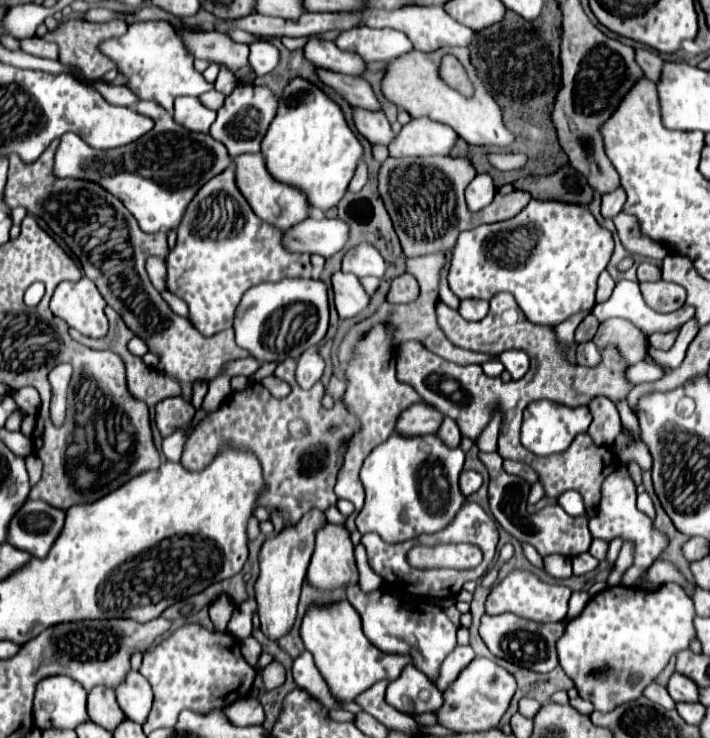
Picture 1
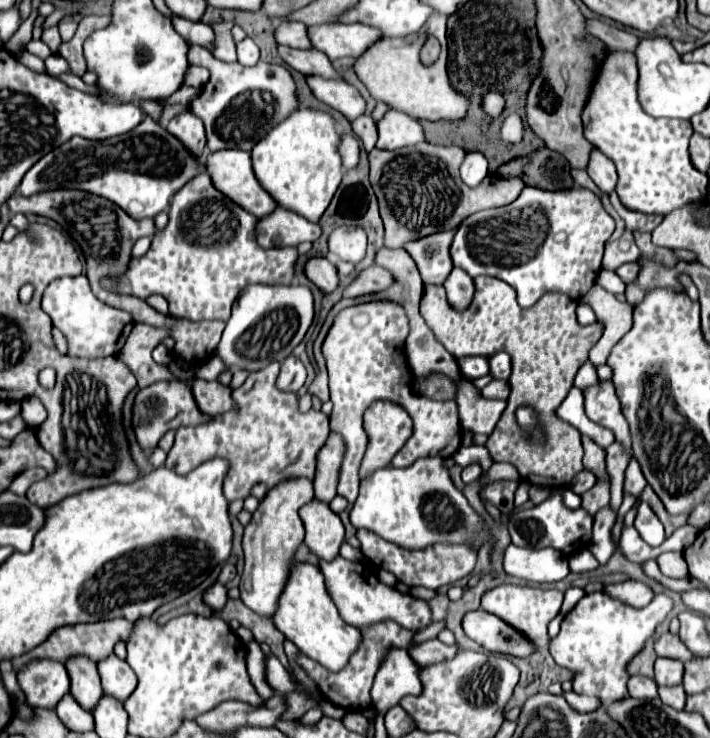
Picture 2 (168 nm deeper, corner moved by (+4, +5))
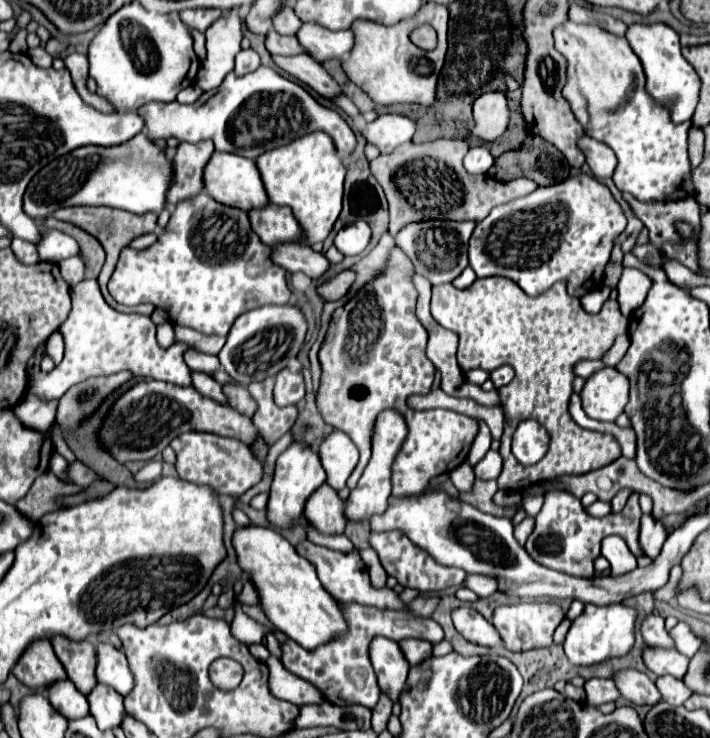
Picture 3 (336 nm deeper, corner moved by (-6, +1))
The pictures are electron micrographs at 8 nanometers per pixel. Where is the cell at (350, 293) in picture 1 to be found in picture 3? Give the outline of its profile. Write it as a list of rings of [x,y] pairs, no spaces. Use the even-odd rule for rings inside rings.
[[[280,244],[280,248],[274,248],[272,258],[282,268],[290,272],[304,272],[312,280],[324,276],[330,268],[330,262],[324,254],[314,252],[310,246],[304,244]]]

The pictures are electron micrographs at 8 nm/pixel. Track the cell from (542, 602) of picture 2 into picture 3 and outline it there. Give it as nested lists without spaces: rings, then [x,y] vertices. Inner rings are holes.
[[[542,600],[542,602],[520,602],[520,604],[506,604],[498,606],[492,616],[492,624],[500,632],[504,640],[504,648],[512,652],[524,652],[532,648],[544,648],[552,644],[552,634],[556,626],[564,620],[564,610],[558,602]]]

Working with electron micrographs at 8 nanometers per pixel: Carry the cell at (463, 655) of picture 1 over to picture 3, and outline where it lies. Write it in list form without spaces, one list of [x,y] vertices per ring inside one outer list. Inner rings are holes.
[[[404,640],[400,648],[404,648],[404,656],[412,666],[422,664],[426,658],[432,656],[432,644],[426,640]]]

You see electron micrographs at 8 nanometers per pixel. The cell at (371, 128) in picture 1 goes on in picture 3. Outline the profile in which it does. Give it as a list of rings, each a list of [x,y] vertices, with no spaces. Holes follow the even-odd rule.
[[[304,54],[304,56],[292,56],[292,58],[280,58],[280,56],[272,56],[272,58],[282,70],[296,76],[300,82],[308,84],[320,96],[324,96],[328,100],[342,96],[340,84],[312,56]]]

